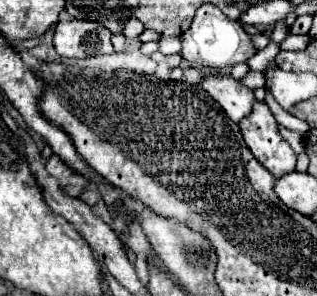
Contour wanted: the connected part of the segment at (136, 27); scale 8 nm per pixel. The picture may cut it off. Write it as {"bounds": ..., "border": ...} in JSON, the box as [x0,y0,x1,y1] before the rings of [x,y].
{"bounds":[123,17,143,38],"border":[[[130,17],[125,23],[123,34],[126,37],[132,38],[138,37],[143,31],[143,24],[135,17]]]}

